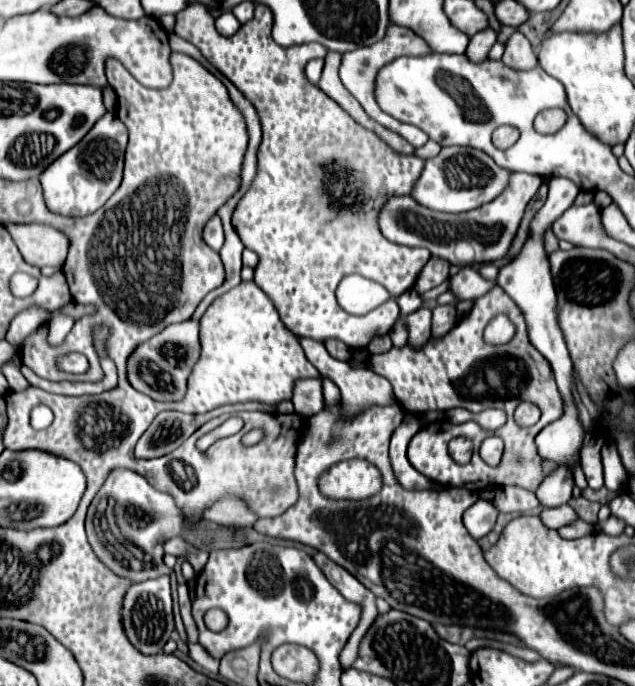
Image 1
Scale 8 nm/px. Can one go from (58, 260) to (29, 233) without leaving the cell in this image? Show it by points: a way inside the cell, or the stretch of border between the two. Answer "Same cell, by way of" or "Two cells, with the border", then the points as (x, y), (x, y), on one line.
Same cell, by way of (47, 243)

